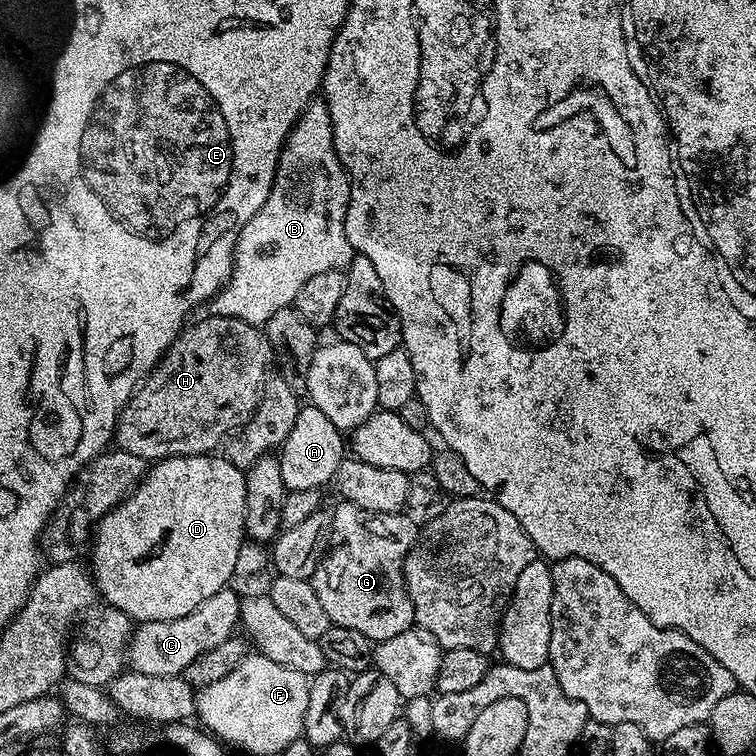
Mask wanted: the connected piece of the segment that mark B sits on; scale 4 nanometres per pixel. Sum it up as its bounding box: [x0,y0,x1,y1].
[210,98,354,326]

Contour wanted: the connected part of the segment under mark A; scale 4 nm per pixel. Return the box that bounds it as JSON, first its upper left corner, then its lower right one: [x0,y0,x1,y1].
[278,406,346,492]

